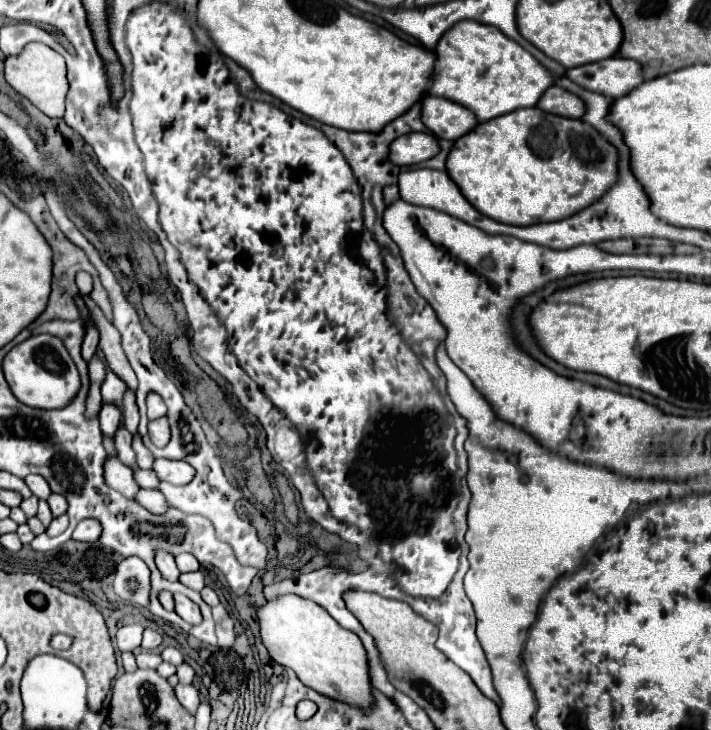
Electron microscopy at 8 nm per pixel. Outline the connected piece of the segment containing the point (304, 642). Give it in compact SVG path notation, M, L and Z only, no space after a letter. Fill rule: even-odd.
M280 595L258 607L256 615L260 637L270 657L278 665L292 669L304 685L358 707L368 707L372 703L372 685L362 641L356 633L340 627L324 607L300 595Z

